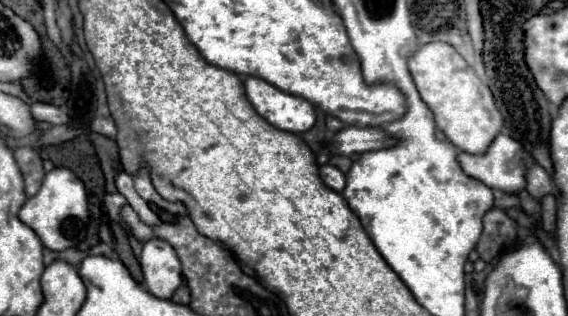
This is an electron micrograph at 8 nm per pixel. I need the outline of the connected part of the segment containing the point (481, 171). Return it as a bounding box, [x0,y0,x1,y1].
[458,134,534,194]

